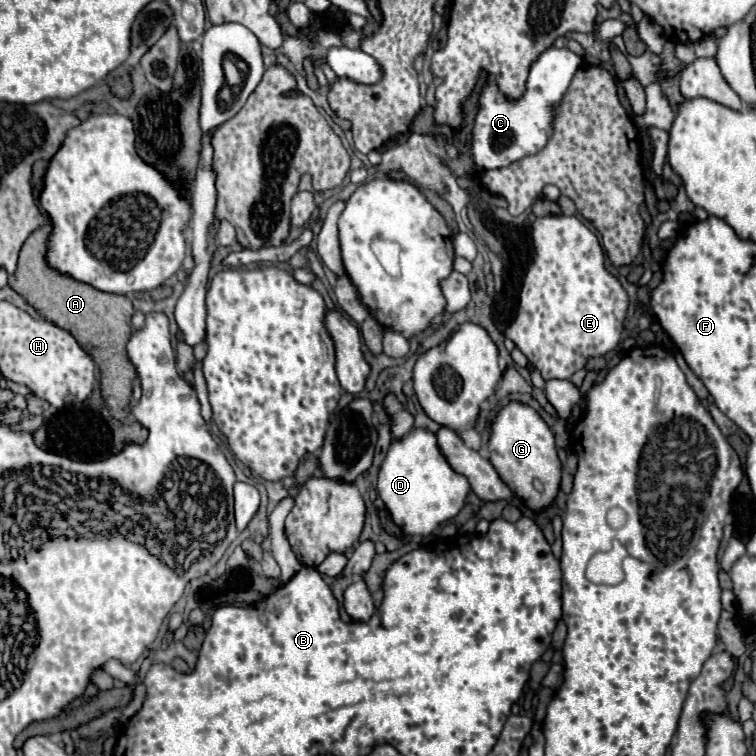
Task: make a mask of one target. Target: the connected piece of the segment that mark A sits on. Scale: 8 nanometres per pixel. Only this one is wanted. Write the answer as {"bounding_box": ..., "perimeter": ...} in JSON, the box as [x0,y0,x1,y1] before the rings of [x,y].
{"bounding_box":[12,224,136,422],"perimeter":[[[44,224],[36,232],[32,232],[32,236],[24,242],[12,288],[20,292],[46,320],[72,332],[76,340],[80,340],[82,348],[90,352],[90,356],[94,358],[100,370],[102,398],[110,408],[110,414],[116,420],[124,422],[126,416],[130,414],[132,382],[136,380],[136,368],[126,352],[126,344],[132,336],[132,326],[128,324],[134,314],[132,300],[120,294],[108,294],[96,290],[90,284],[78,282],[72,276],[54,270],[46,260],[50,234],[52,234],[52,224]]]}

